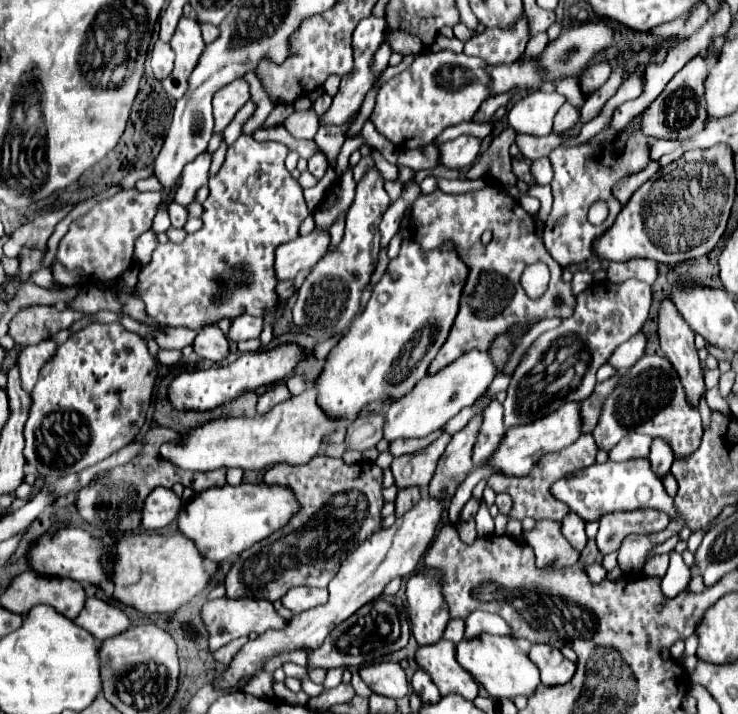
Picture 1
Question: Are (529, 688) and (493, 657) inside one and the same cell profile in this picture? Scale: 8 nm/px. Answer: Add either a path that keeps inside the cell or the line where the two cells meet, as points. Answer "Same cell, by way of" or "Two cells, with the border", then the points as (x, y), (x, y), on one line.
Same cell, by way of (514, 665)

